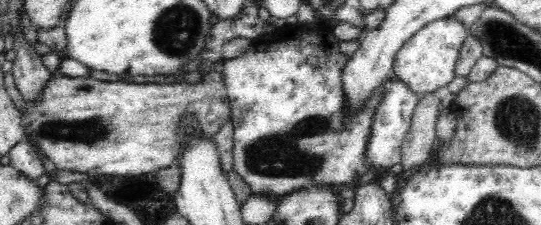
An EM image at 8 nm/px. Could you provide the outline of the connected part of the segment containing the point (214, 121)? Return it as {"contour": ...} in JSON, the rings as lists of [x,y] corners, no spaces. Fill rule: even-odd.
{"contour":[[[202,60],[200,73],[203,80],[195,84],[126,83],[120,81],[100,81],[93,77],[68,78],[52,75],[39,94],[37,101],[26,101],[26,113],[21,115],[23,130],[27,136],[26,143],[34,147],[46,160],[54,162],[58,171],[76,172],[104,176],[138,176],[157,172],[176,163],[183,149],[183,132],[179,120],[184,115],[192,114],[198,121],[196,131],[200,137],[212,137],[226,121],[230,121],[231,110],[223,80],[221,80],[224,61],[209,70],[211,62]]]}

